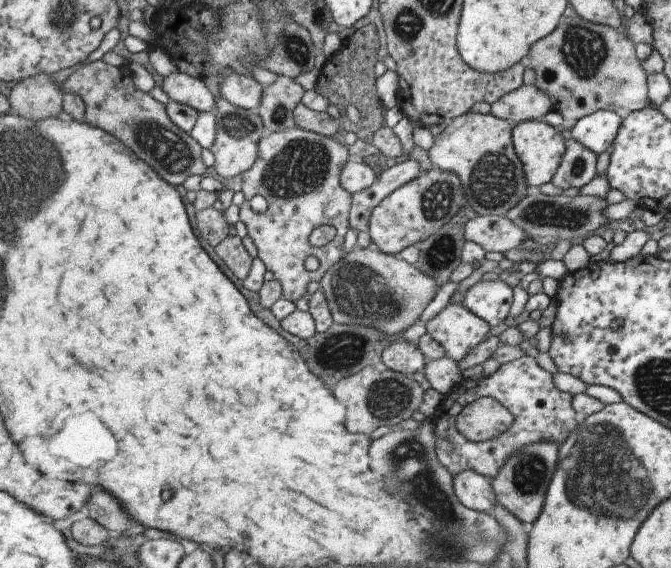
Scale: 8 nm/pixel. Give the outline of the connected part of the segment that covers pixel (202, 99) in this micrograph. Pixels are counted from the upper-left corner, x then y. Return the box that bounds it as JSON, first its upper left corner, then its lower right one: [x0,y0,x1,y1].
[161,70,215,112]

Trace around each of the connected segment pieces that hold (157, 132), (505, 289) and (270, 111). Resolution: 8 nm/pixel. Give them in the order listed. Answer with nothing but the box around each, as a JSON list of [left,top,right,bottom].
[[58,59,206,186],[461,278,512,326],[256,75,303,133]]

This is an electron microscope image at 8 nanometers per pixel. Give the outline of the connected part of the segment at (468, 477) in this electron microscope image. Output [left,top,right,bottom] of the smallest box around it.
[452,470,495,513]

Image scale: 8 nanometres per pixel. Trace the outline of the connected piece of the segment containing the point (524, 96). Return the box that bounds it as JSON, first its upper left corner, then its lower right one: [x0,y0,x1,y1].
[490,84,551,126]

